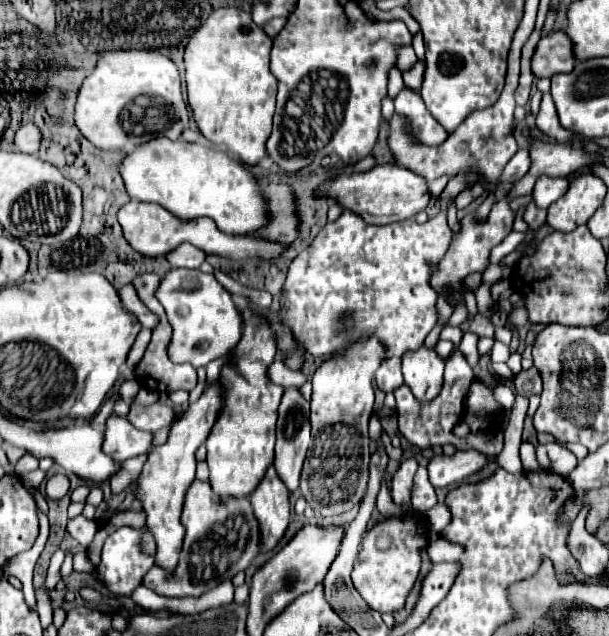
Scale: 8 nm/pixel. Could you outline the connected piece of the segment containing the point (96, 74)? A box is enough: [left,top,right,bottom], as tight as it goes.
[74,50,186,150]

